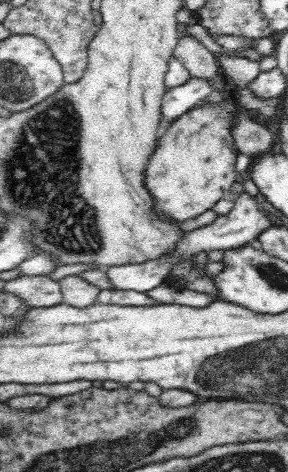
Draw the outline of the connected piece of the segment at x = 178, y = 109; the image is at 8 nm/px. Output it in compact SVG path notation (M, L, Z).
M194 77L178 87L168 88L161 105L161 117L168 125L172 125L190 110L200 107L211 92L212 85L208 81Z

